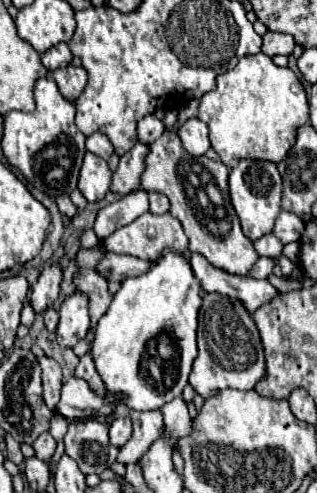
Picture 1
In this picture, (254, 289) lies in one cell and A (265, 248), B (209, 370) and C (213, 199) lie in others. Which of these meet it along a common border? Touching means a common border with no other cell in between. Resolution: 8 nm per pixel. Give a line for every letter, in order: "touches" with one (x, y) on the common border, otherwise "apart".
A: apart
B: touches (229, 297)
C: touches (215, 265)

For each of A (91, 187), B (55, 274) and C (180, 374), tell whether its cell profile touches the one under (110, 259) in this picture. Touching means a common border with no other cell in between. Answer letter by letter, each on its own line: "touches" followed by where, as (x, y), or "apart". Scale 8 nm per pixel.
A: apart
B: apart
C: touches (139, 274)

